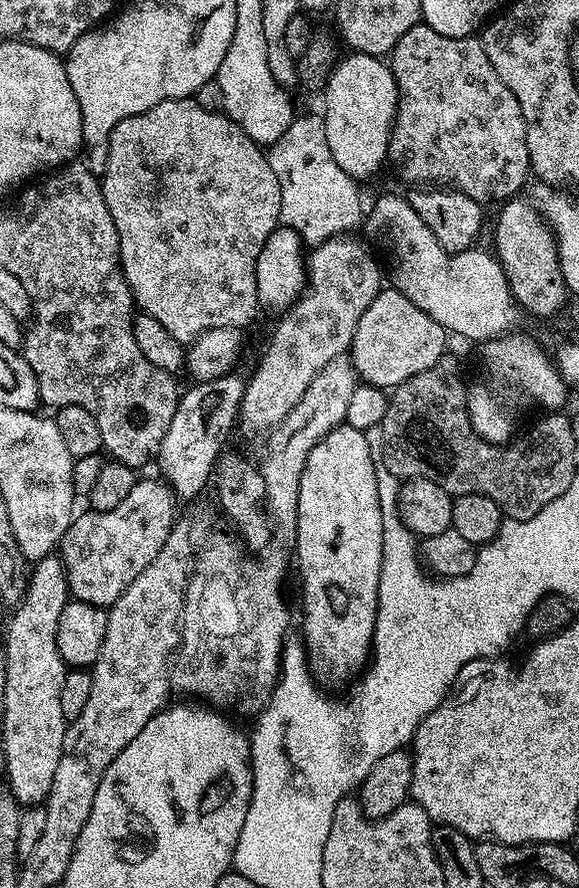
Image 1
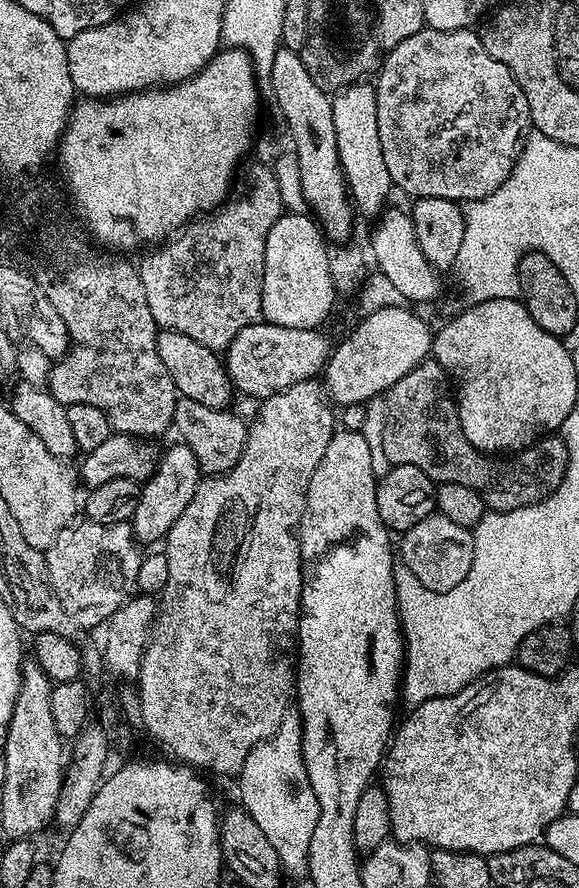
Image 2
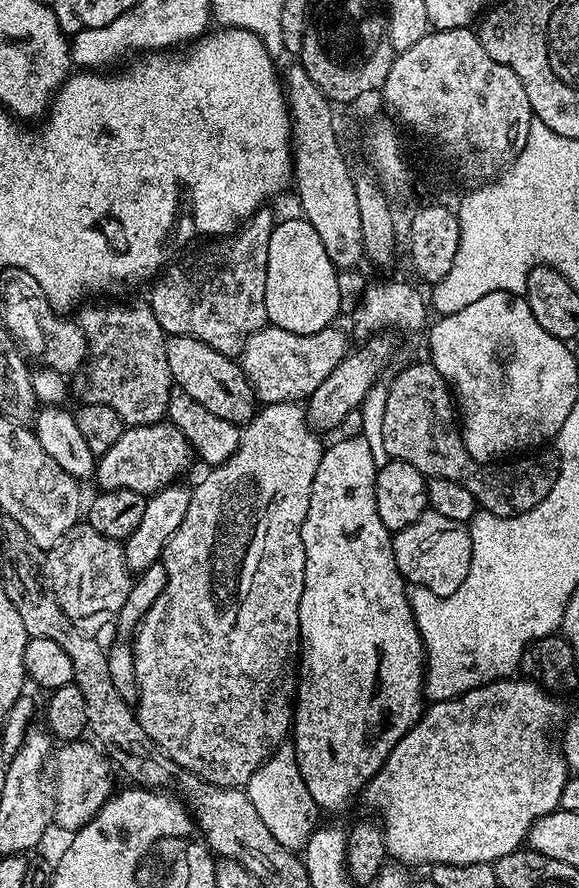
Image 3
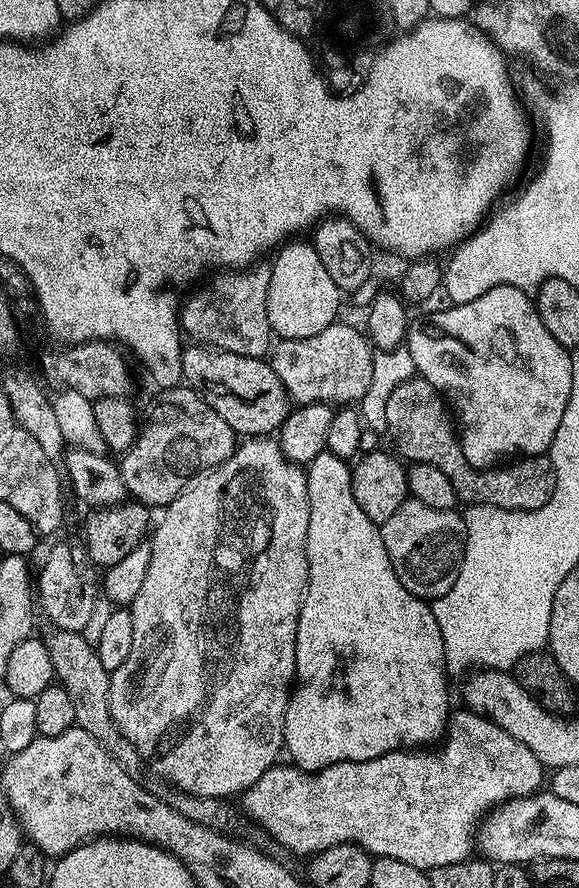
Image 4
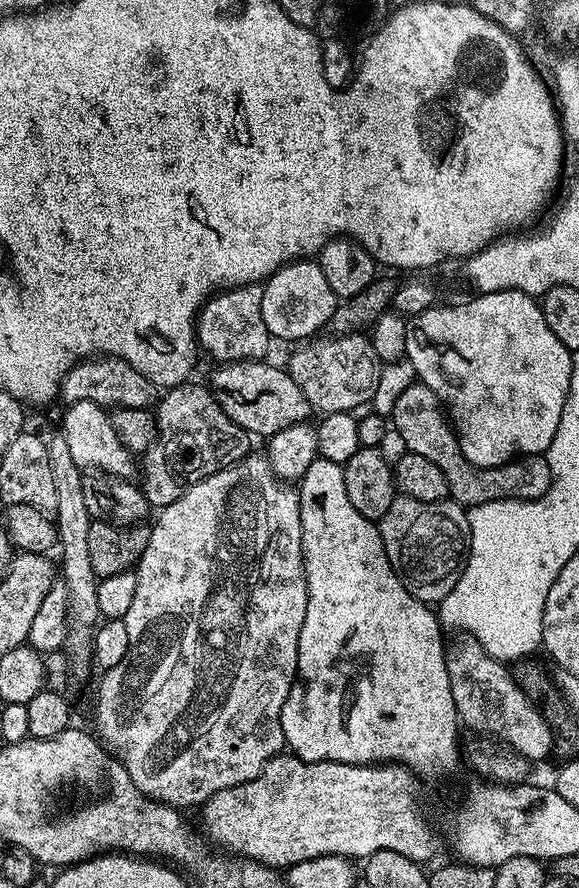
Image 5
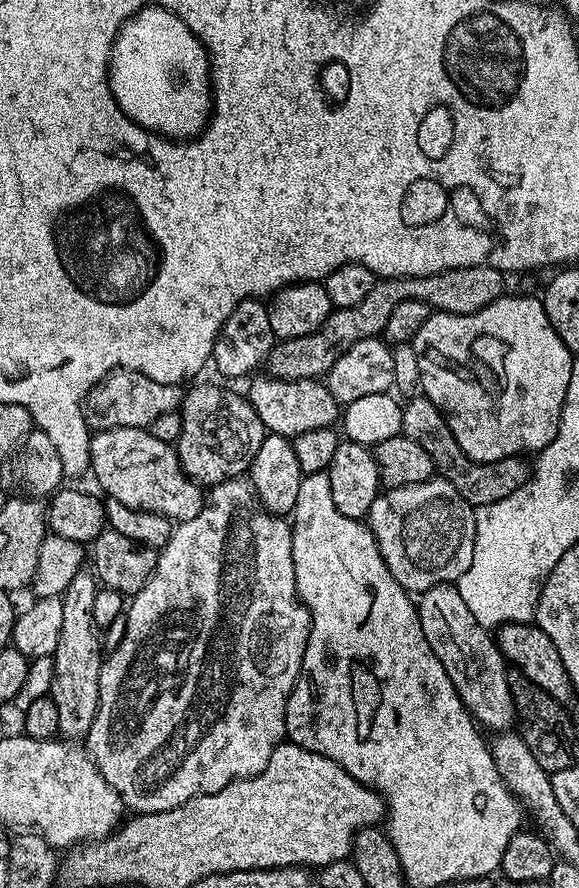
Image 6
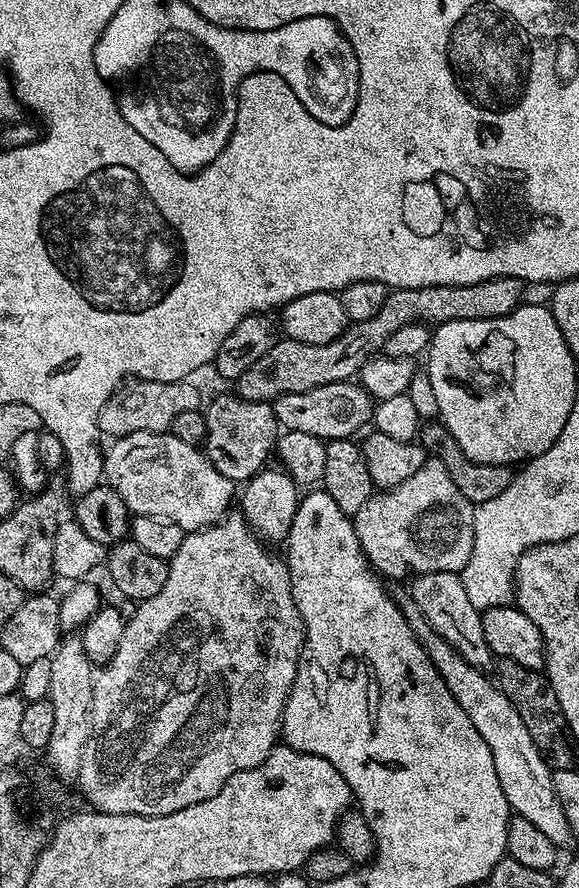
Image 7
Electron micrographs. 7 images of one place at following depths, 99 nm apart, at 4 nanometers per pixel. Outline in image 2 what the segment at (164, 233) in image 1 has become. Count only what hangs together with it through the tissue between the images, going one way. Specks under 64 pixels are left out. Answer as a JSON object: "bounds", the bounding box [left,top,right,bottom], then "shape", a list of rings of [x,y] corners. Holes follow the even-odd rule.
{"bounds":[138,172,284,350],"shape":[[[260,172],[260,176],[252,176],[252,192],[248,192],[248,200],[240,200],[240,204],[224,208],[224,212],[220,212],[216,220],[208,220],[204,228],[192,228],[192,236],[188,236],[180,248],[168,248],[164,256],[152,256],[148,264],[138,264],[150,314],[161,329],[169,328],[178,334],[186,334],[186,338],[194,338],[194,342],[202,342],[202,346],[224,350],[246,326],[261,323],[266,238],[284,208],[278,184],[272,184],[274,174],[268,174]]]}

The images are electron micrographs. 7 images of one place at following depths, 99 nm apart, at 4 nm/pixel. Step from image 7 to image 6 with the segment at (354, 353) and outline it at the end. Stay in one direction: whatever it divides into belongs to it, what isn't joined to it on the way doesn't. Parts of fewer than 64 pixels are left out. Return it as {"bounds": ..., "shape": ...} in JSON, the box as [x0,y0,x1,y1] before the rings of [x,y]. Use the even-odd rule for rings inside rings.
{"bounds":[266,266,506,380],"shape":[[[490,266],[446,270],[429,276],[390,276],[377,279],[376,285],[370,291],[370,294],[367,294],[366,298],[363,298],[362,302],[359,302],[356,306],[337,308],[331,311],[326,320],[322,322],[320,328],[314,330],[313,333],[306,334],[305,337],[290,338],[289,340],[277,342],[270,350],[266,361],[267,375],[277,376],[279,380],[310,380],[327,377],[329,370],[334,366],[334,362],[338,362],[338,358],[342,358],[342,354],[346,350],[350,350],[350,346],[354,346],[354,342],[362,342],[371,336],[379,337],[383,333],[387,320],[390,319],[390,314],[402,302],[414,302],[417,300],[418,302],[426,302],[426,306],[430,306],[437,312],[474,314],[478,310],[490,306],[490,302],[494,302],[499,296],[505,295],[504,280],[506,280],[505,273]]]}

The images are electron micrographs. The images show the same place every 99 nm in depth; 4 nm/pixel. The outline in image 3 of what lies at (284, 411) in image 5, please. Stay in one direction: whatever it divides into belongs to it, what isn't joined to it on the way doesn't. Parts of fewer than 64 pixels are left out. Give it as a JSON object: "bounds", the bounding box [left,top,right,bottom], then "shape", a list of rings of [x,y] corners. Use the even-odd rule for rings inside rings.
{"bounds":[166,336,256,426],"shape":[[[168,336],[166,362],[170,366],[173,385],[183,395],[194,398],[194,402],[202,402],[210,414],[218,414],[218,418],[226,418],[237,426],[247,424],[256,415],[256,391],[249,383],[243,367],[233,357],[224,356],[193,336]]]}

